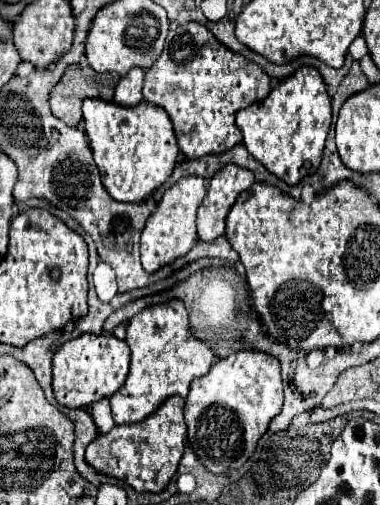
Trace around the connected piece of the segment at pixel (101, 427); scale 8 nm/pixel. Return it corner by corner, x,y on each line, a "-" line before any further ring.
102,397
100,401
92,403
92,405
90,405
90,413
92,413
94,423
98,425
98,431
100,431
100,433
108,433
108,431
114,427
114,419
112,419
112,413
110,413
108,397

